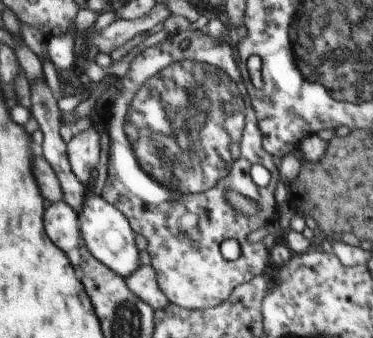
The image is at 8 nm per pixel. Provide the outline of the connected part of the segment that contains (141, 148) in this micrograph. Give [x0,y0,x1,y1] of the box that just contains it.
[101,30,281,309]

